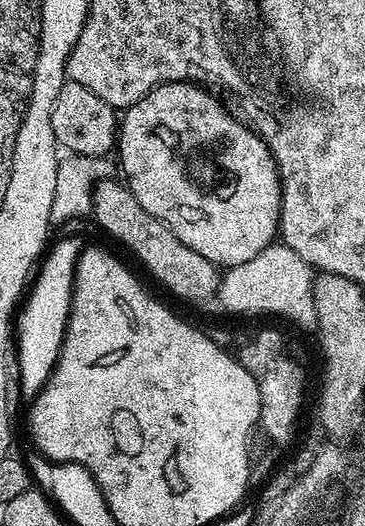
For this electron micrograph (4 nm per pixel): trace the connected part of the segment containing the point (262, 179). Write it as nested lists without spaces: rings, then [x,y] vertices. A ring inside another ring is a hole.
[[[168,81],[166,85],[157,86],[146,97],[124,110],[119,121],[119,153],[121,149],[119,169],[125,172],[124,180],[135,195],[135,199],[139,199],[139,207],[143,207],[143,211],[151,211],[151,215],[162,221],[176,237],[183,239],[183,243],[187,243],[191,251],[199,251],[199,255],[203,255],[203,259],[207,259],[212,265],[232,267],[239,263],[247,263],[247,259],[255,259],[259,251],[274,244],[278,236],[277,224],[281,214],[281,175],[277,172],[277,161],[273,158],[273,152],[267,147],[260,133],[250,126],[249,130],[243,122],[236,121],[208,91],[210,92],[208,88],[192,81]]]

